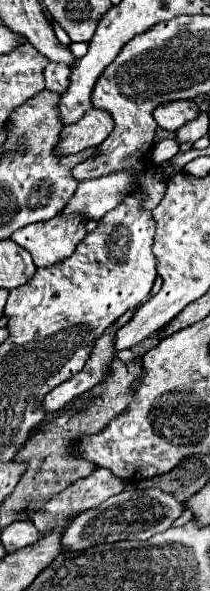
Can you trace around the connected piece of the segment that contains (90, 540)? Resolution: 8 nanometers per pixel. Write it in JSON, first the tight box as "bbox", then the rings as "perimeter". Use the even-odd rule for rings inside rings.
{"bbox":[58,487,186,551],"perimeter":[[[156,487],[132,489],[106,499],[104,503],[100,503],[100,507],[80,511],[68,517],[68,523],[60,527],[58,533],[62,535],[62,547],[66,551],[82,551],[100,543],[116,543],[124,539],[146,541],[156,533],[170,529],[184,509],[186,509],[186,501],[180,501],[174,495],[168,495],[166,491],[160,491]]]}

